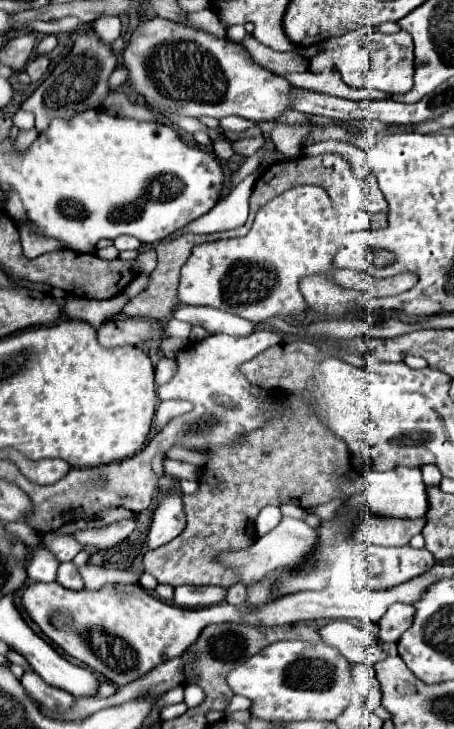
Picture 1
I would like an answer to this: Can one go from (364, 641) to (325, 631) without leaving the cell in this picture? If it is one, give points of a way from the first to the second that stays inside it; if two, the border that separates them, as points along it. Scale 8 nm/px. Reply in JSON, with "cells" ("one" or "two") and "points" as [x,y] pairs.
{"cells":"one","points":[[359,637]]}

